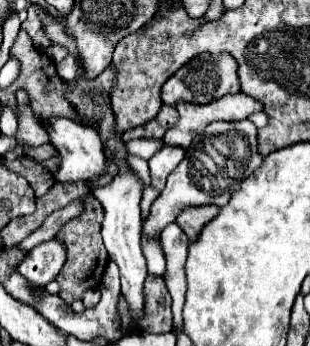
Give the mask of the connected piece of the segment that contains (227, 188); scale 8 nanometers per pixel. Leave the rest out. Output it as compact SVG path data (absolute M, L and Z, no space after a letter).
M240 120L240 122L212 122L210 126L206 126L206 130L202 134L196 134L194 142L190 144L190 148L186 150L184 160L176 166L176 170L168 176L166 188L160 192L160 196L152 202L150 206L150 216L144 220L142 224L142 234L146 238L158 238L160 232L172 224L176 220L176 216L180 214L182 208L186 206L202 206L202 204L214 204L218 208L226 206L230 200L230 194L236 192L240 188L240 182L244 178L248 178L260 164L262 164L262 156L258 154L258 142L256 142L256 126L250 120Z

